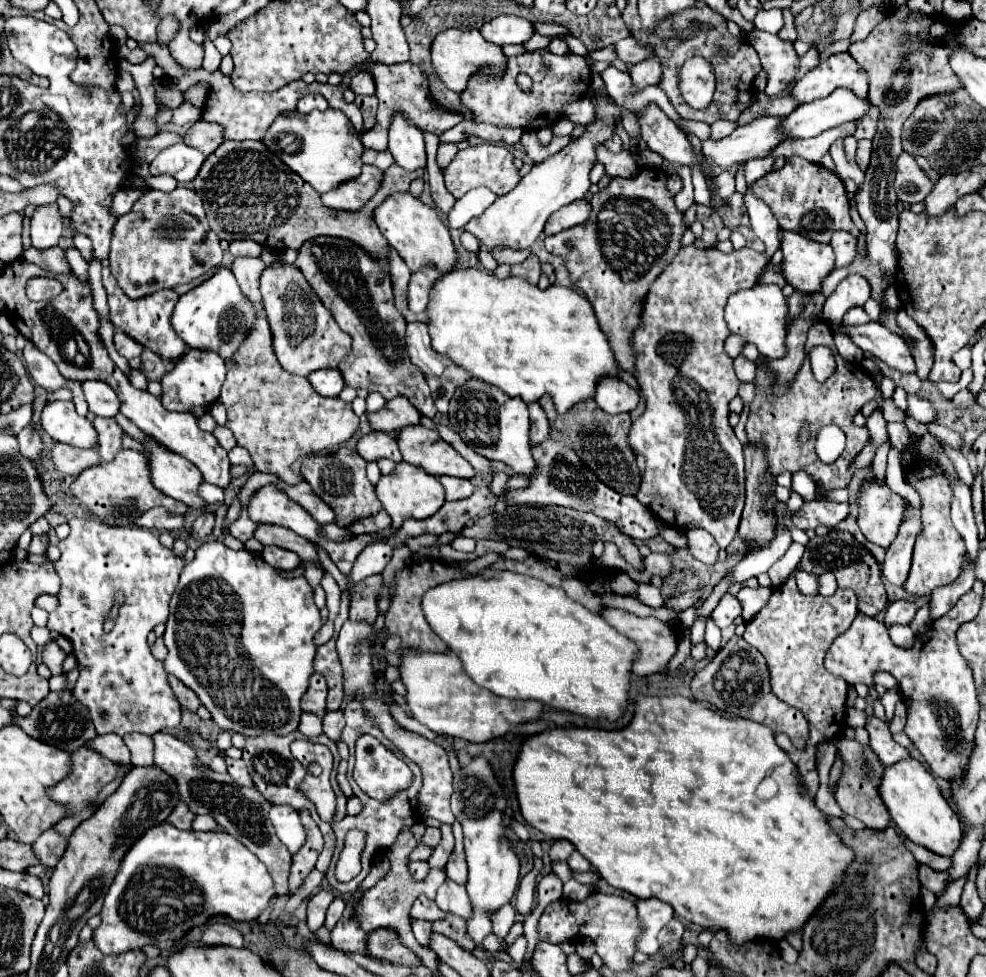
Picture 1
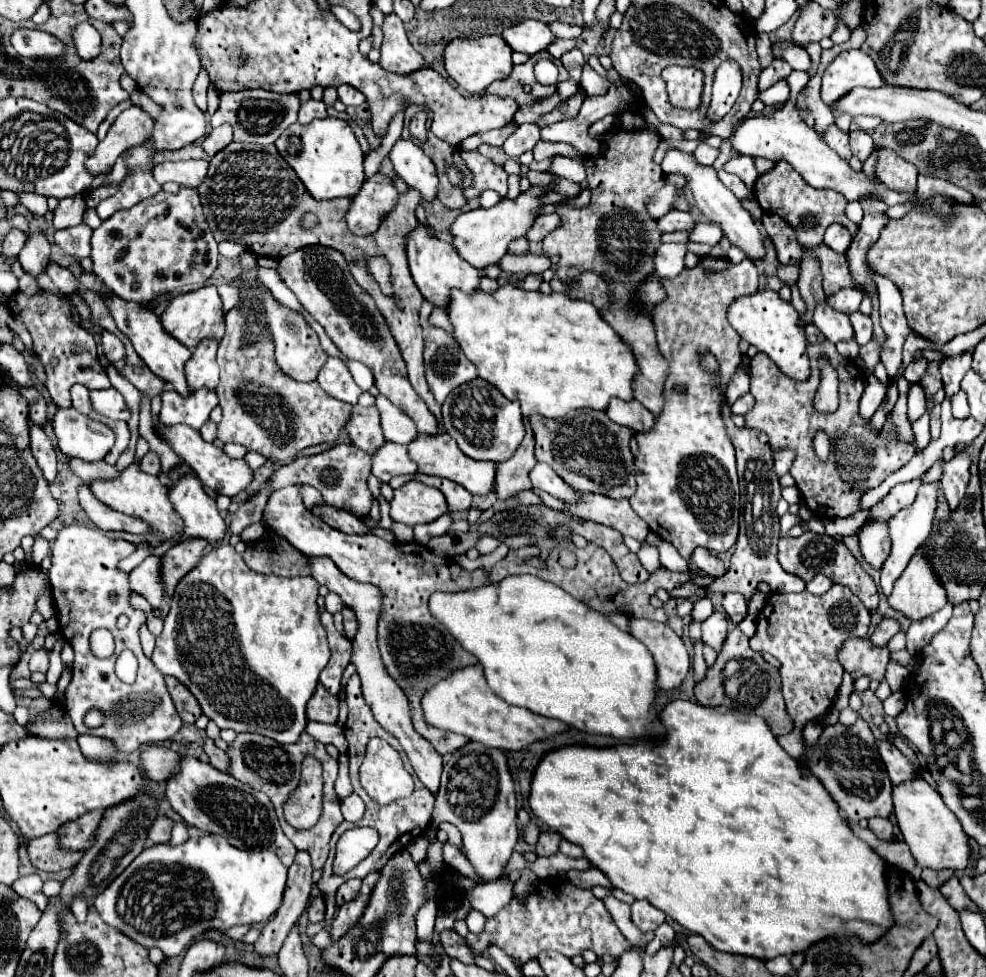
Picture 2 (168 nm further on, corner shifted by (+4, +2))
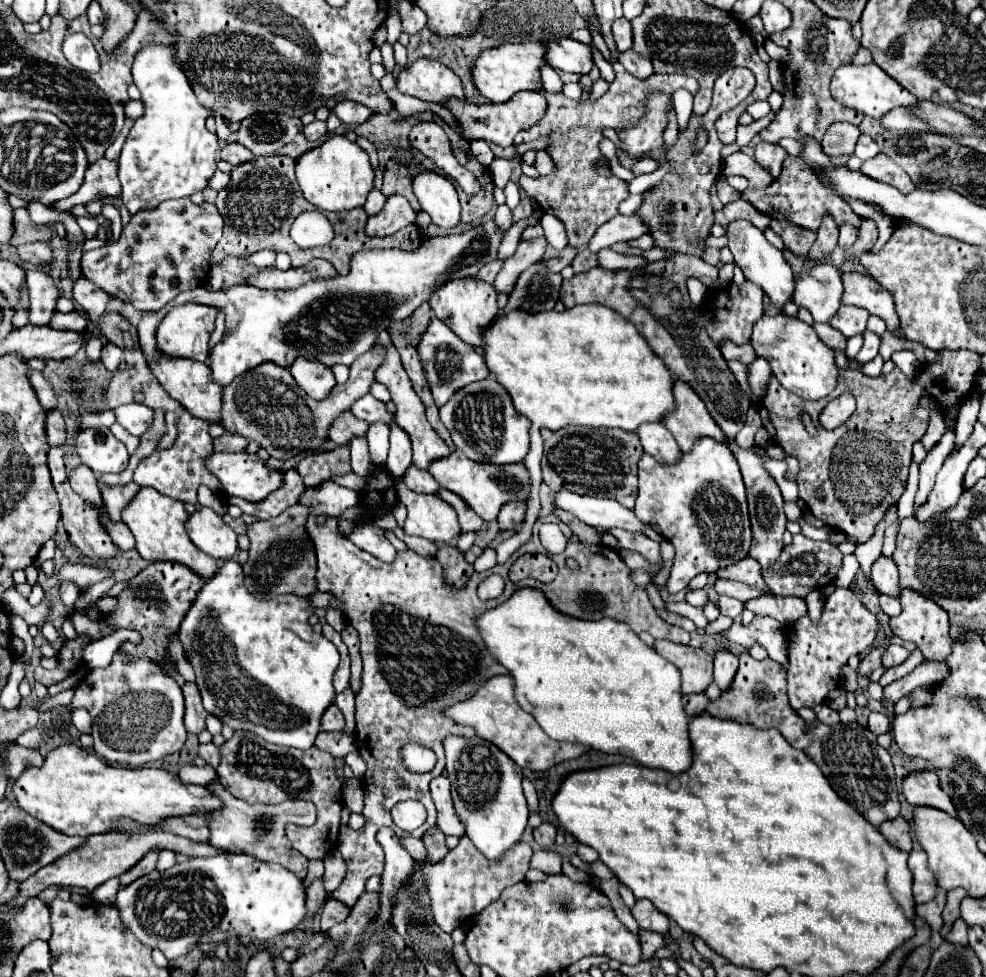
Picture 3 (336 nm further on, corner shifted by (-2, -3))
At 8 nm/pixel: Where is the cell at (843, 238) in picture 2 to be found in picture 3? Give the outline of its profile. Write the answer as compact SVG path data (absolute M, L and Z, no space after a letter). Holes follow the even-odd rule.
M849 223L841 225L841 235L839 235L839 247L843 247L843 249L851 247L851 245L855 243L857 235L859 235L859 229L857 229L855 225L849 225Z

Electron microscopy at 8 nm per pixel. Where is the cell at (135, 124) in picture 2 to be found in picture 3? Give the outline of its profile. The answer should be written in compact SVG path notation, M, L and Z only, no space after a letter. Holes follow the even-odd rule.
M99 159L97 163L89 165L85 173L83 187L71 195L69 199L63 199L61 203L55 203L55 209L71 209L75 205L87 205L97 195L111 195L117 197L121 193L121 183L117 179L117 161Z

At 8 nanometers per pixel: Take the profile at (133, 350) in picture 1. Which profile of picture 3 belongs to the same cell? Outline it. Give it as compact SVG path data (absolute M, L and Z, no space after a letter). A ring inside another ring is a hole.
M107 343L105 347L103 347L103 353L101 353L101 363L107 367L107 371L115 371L117 367L119 367L119 363L121 363L121 349L117 347L117 345L113 345L113 343Z

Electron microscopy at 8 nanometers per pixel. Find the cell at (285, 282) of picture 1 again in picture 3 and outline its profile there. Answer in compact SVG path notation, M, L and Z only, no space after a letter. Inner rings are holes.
M297 359L293 363L293 369L289 369L291 375L295 377L297 385L313 399L327 399L331 389L335 387L335 377L329 367L317 363L317 361L305 361Z

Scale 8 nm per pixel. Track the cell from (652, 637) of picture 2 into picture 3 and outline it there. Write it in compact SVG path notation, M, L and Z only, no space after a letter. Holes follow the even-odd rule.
M657 641L655 651L681 671L683 695L703 693L713 683L713 657L703 649Z

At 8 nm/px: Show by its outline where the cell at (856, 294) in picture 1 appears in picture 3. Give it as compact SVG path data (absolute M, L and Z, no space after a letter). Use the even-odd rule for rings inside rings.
M843 305L835 313L835 317L829 321L829 325L849 339L849 337L859 335L859 333L865 331L867 319L869 319L869 313L865 309L853 307L853 305Z

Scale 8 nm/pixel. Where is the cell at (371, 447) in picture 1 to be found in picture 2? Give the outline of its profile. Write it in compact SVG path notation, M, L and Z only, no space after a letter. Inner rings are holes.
M385 442L371 454L371 474L383 482L389 482L397 474L415 474L417 466L407 456L407 446Z

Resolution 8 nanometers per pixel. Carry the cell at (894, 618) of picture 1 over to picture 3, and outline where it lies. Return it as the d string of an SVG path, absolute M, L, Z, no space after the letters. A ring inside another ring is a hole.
M889 639L883 641L883 647L881 647L881 649L875 649L875 647L873 647L873 649L863 657L863 661L861 661L857 673L863 675L863 677L869 677L873 669L881 667L881 655L883 655L883 651L885 651L887 647L889 647Z

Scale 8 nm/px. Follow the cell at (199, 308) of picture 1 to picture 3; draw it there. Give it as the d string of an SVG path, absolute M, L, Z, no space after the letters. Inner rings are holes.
M185 303L179 307L173 307L163 321L157 327L157 349L173 359L193 359L193 361L207 361L209 357L209 349L207 349L207 341L209 335L215 327L215 317L217 317L217 309L215 307L205 307L205 305L195 305L195 303Z

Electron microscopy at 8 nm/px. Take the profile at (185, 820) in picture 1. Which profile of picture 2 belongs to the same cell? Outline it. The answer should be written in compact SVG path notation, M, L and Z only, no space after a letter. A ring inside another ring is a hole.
M159 814L157 820L151 826L151 834L147 840L147 846L153 846L153 842L169 842L171 838L171 828L173 828L173 820L169 816Z

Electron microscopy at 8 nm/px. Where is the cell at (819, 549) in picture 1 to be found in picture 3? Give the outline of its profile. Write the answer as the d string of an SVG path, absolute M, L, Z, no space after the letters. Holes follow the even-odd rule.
M793 537L791 545L783 547L779 559L771 567L763 569L763 579L767 581L771 593L775 595L805 597L813 589L823 589L829 585L829 581L835 579L841 567L841 559L843 559L841 551L827 541L811 541L807 537Z

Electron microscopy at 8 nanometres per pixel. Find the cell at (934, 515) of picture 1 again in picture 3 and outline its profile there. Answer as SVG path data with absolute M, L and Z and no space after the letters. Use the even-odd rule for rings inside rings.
M903 589L901 591L901 615L891 619L891 631L901 637L903 641L911 641L915 643L915 647L923 653L925 659L929 661L945 661L951 653L951 645L953 639L949 637L949 619L945 615L945 611L941 611L941 607L937 607L937 603L933 603L931 599L925 599L923 595L917 595L917 591L909 591Z

